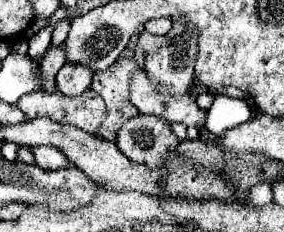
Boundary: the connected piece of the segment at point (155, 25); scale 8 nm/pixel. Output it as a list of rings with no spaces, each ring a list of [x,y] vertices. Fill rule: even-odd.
[[[161,17],[161,19],[151,19],[149,23],[145,23],[145,31],[151,35],[165,35],[171,29],[171,19]]]

